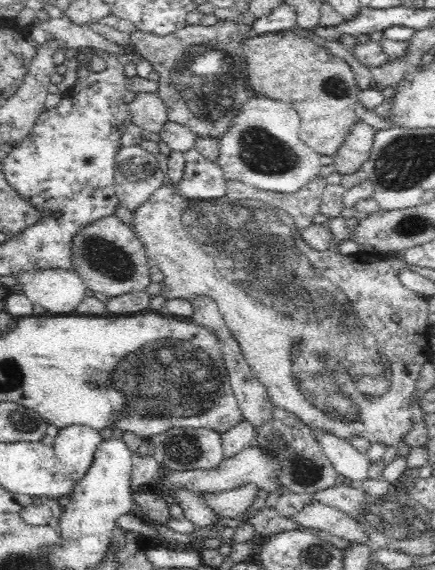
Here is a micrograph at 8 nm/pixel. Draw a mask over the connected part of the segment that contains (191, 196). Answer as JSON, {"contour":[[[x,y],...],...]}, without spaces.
{"contour":[[[194,147],[183,152],[186,168],[180,180],[180,194],[188,200],[203,201],[222,198],[226,194],[226,182],[222,168],[209,162]]]}

